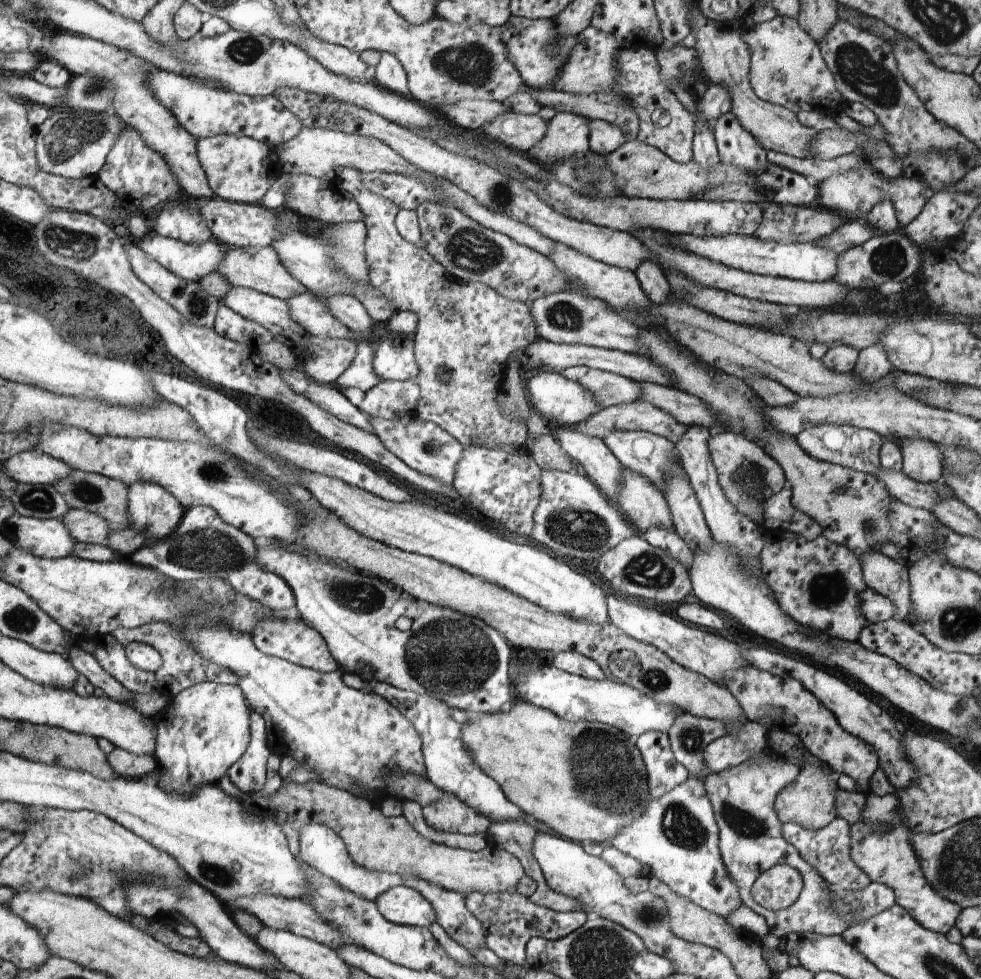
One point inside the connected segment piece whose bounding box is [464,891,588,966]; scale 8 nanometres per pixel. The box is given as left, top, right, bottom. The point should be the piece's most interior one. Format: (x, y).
(510, 920)

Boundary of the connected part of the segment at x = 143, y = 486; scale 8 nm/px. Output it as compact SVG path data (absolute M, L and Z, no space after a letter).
M135 482L129 486L127 511L129 527L144 532L145 544L172 536L186 514L172 493L153 482Z

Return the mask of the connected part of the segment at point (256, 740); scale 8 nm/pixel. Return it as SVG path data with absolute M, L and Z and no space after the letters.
M251 711L251 744L247 752L227 771L227 777L245 794L260 792L266 784L266 758L270 748L266 748L266 726L261 713Z

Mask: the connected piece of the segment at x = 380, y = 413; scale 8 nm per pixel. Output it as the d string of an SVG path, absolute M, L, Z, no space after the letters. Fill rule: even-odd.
M416 380L384 381L365 392L360 410L370 417L394 419L403 414L415 415L419 399Z

